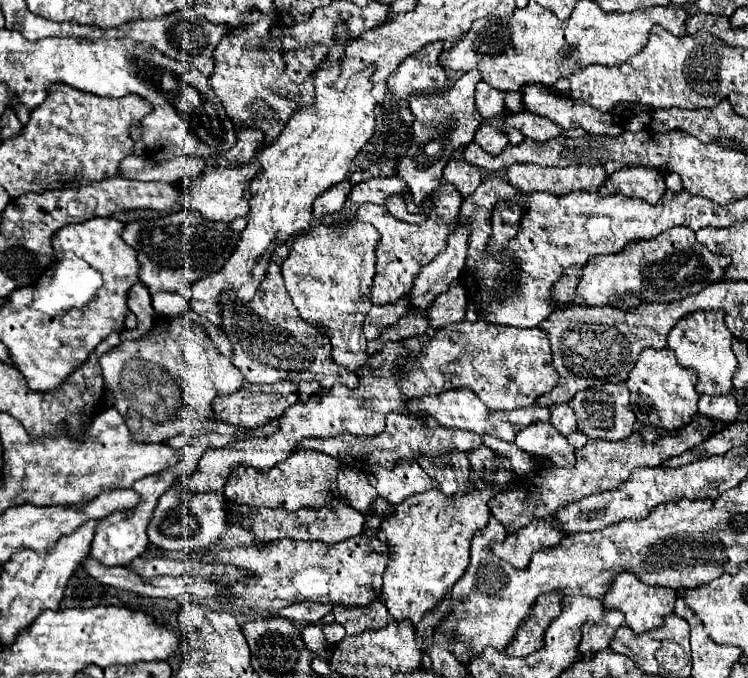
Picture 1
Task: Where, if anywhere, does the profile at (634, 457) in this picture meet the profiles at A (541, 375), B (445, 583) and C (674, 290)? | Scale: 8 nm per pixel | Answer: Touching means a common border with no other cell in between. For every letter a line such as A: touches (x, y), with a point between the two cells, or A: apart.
A: apart
B: touches (488, 504)
C: apart

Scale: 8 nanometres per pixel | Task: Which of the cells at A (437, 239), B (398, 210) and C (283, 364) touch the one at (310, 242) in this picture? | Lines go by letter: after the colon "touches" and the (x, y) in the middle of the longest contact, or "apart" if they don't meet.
A: touches (374, 253)
B: apart
C: touches (292, 300)

